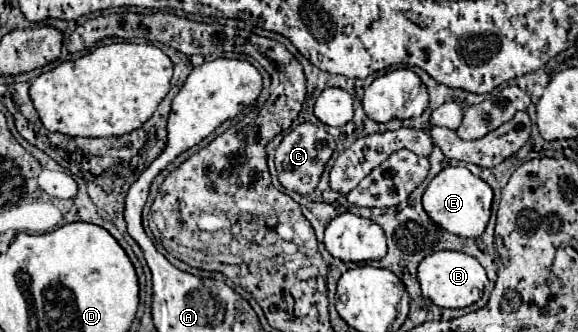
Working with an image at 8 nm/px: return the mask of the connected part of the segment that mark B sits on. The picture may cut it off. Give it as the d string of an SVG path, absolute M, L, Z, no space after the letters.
M440 250L426 256L418 266L418 280L422 286L422 296L430 298L440 308L466 308L480 300L488 278L482 264L464 252Z

